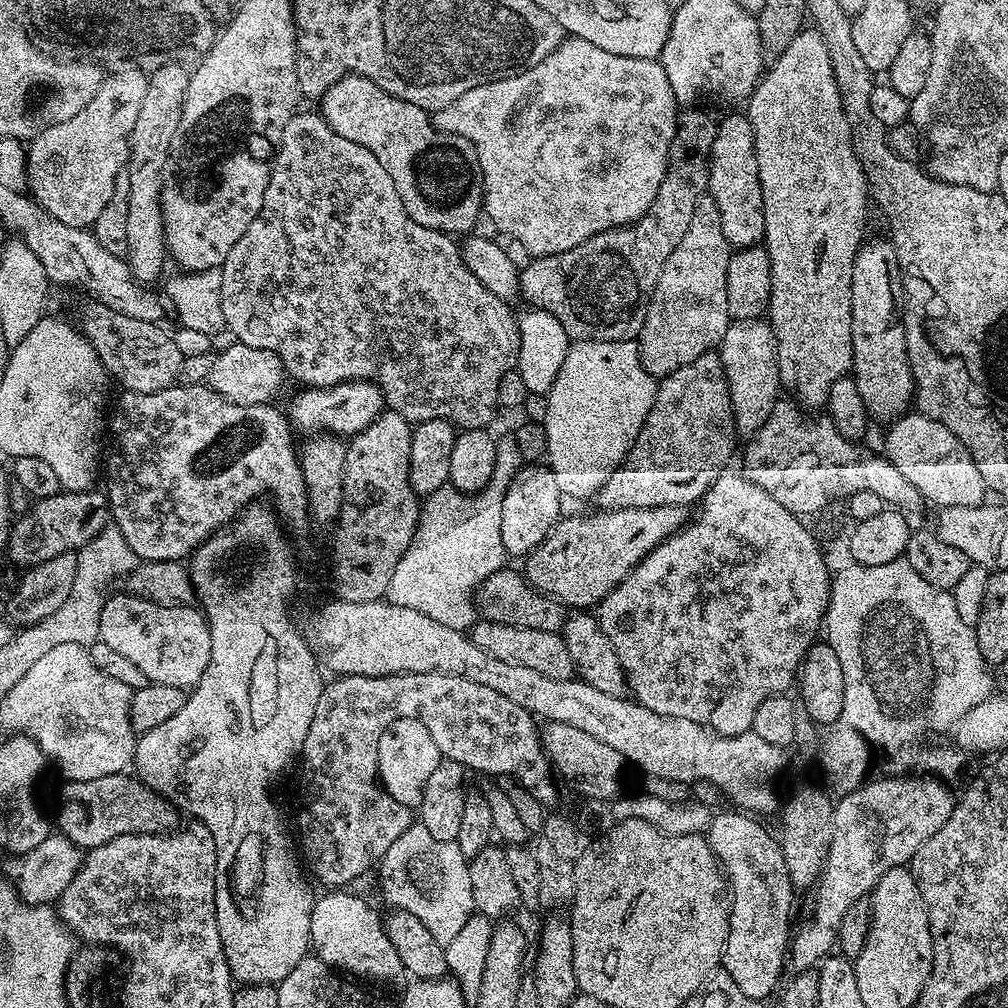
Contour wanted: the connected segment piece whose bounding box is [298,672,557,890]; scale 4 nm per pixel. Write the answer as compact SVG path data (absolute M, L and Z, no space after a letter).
M403 672L389 676L341 676L329 679L318 698L310 730L306 730L302 753L304 809L300 812L300 840L298 836L298 848L307 871L328 884L324 886L329 889L343 889L363 872L371 868L373 871L386 850L390 850L390 846L394 846L394 842L406 834L410 820L409 817L400 816L400 803L379 787L368 788L368 776L375 777L378 772L378 742L384 731L399 720L422 722L440 747L441 757L458 760L463 768L474 770L476 774L493 778L509 776L519 787L527 788L539 804L551 806L556 800L557 781L548 753L544 751L542 732L537 721L531 712L518 706L518 702L510 702L510 698L498 694L498 690L490 690L490 686L441 672Z

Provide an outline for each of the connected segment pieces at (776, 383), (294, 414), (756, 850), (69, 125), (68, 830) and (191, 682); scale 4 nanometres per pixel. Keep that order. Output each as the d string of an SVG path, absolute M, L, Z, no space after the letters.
M764 318L729 323L718 351L730 390L737 433L741 437L751 438L762 426L762 422L770 418L770 410L774 410L782 392L774 330Z
M354 380L329 388L305 387L293 398L292 405L286 408L286 415L293 429L309 428L307 431L312 434L321 432L351 438L373 424L385 408L384 395L375 384L367 380Z
M743 810L724 811L717 811L713 815L706 835L708 845L712 847L714 854L720 860L720 866L724 869L730 889L730 926L724 947L722 968L730 978L734 978L734 982L738 982L742 994L747 994L749 998L764 1002L767 1001L767 996L775 990L776 983L779 982L780 975L784 972L784 960L786 964L786 957L790 952L788 923L792 920L794 889L786 870L781 841L775 835L772 837L756 821L759 819L755 815Z
M120 68L103 77L90 102L74 114L74 118L66 118L66 122L58 122L46 130L42 130L27 145L28 153L28 188L30 195L40 209L50 213L58 222L66 222L66 226L78 226L91 229L96 223L98 214L102 214L106 202L114 194L114 182L120 172L125 171L128 162L128 141L132 138L134 122L138 122L138 110L142 110L142 98L146 98L146 90L150 76L140 68Z
M119 772L106 778L73 780L63 785L60 792L60 809L54 816L59 835L76 844L81 850L97 848L122 834L154 834L177 827L176 805L160 796L135 775Z
M109 595L105 599L99 643L110 646L117 654L123 654L129 662L134 662L134 666L138 666L138 670L142 670L142 674L146 674L148 681L153 684L178 686L185 690L195 688L202 674L206 674L206 666L210 666L210 630L203 611L188 604L166 605L141 596L123 595Z

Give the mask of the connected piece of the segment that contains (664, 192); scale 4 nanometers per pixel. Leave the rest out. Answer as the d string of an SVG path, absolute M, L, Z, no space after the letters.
M688 106L677 115L676 133L670 142L664 181L642 218L623 228L606 230L603 236L590 238L574 246L574 250L535 257L525 268L520 269L520 296L525 300L525 305L554 314L573 341L636 340L639 337L650 290L656 285L658 274L662 274L666 258L674 254L678 242L682 242L686 230L690 230L690 218L694 218L694 206L698 206L698 198L708 192L708 158L714 146L717 121L712 120L711 114L702 109L700 106Z

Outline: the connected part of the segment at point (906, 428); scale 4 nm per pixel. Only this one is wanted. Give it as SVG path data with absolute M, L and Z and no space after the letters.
M918 410L909 411L897 420L891 421L887 425L888 437L884 440L883 451L888 457L888 461L894 466L898 466L898 471L913 484L915 488L924 495L925 501L929 505L936 504L937 509L949 508L950 506L979 506L985 503L986 489L982 474L978 474L978 466L974 466L974 458L962 446L962 442L942 422L934 418L924 416Z

